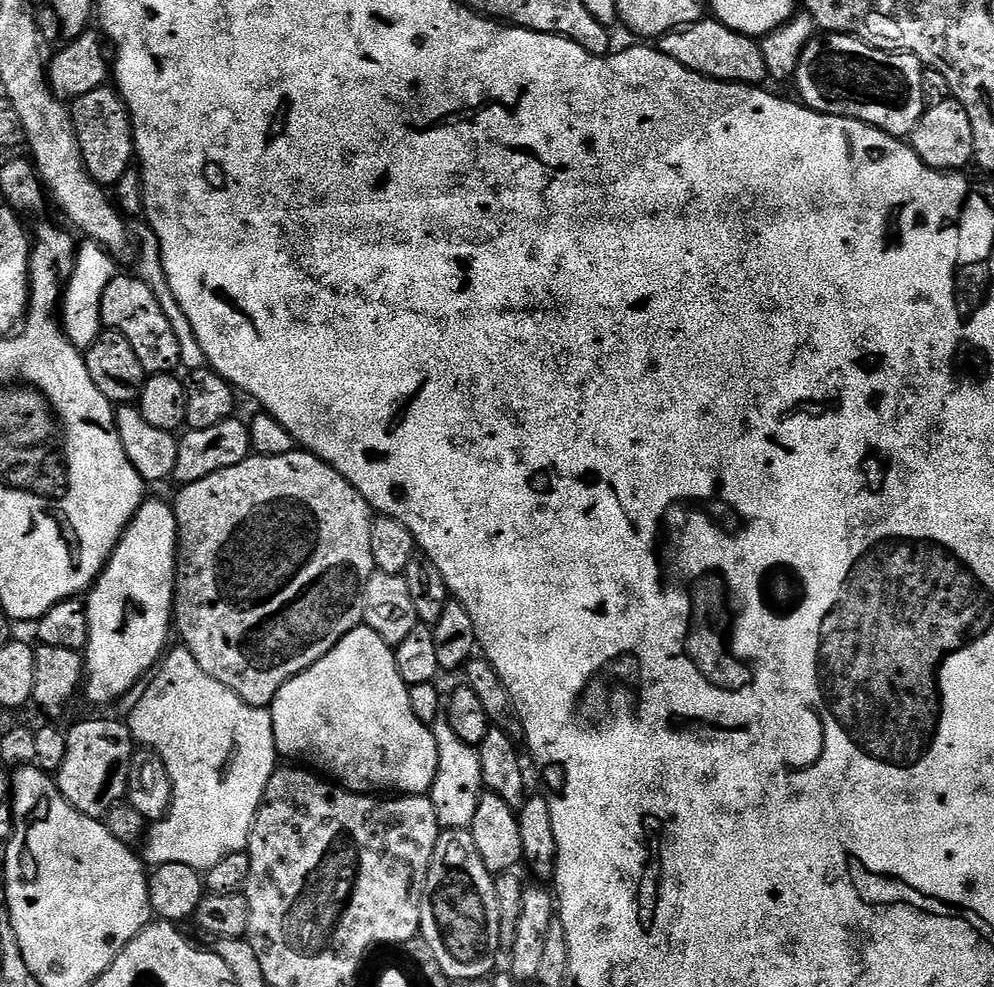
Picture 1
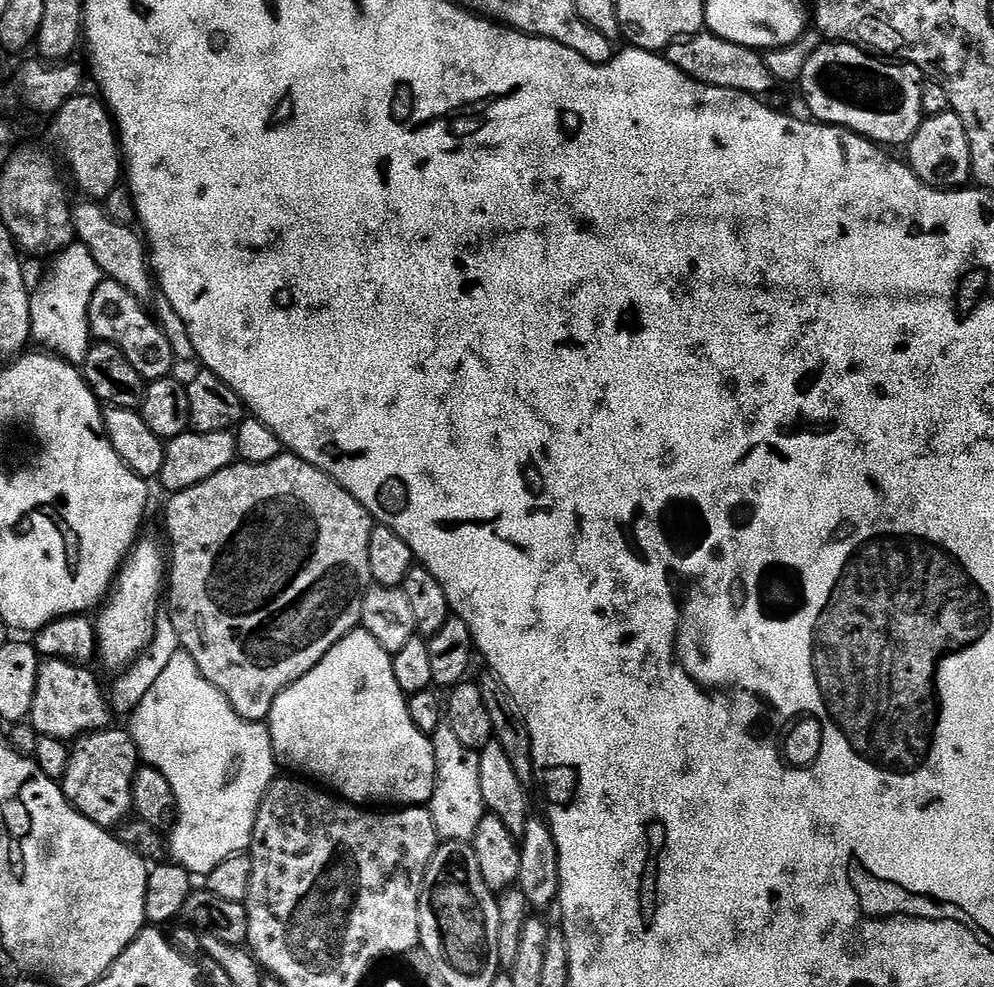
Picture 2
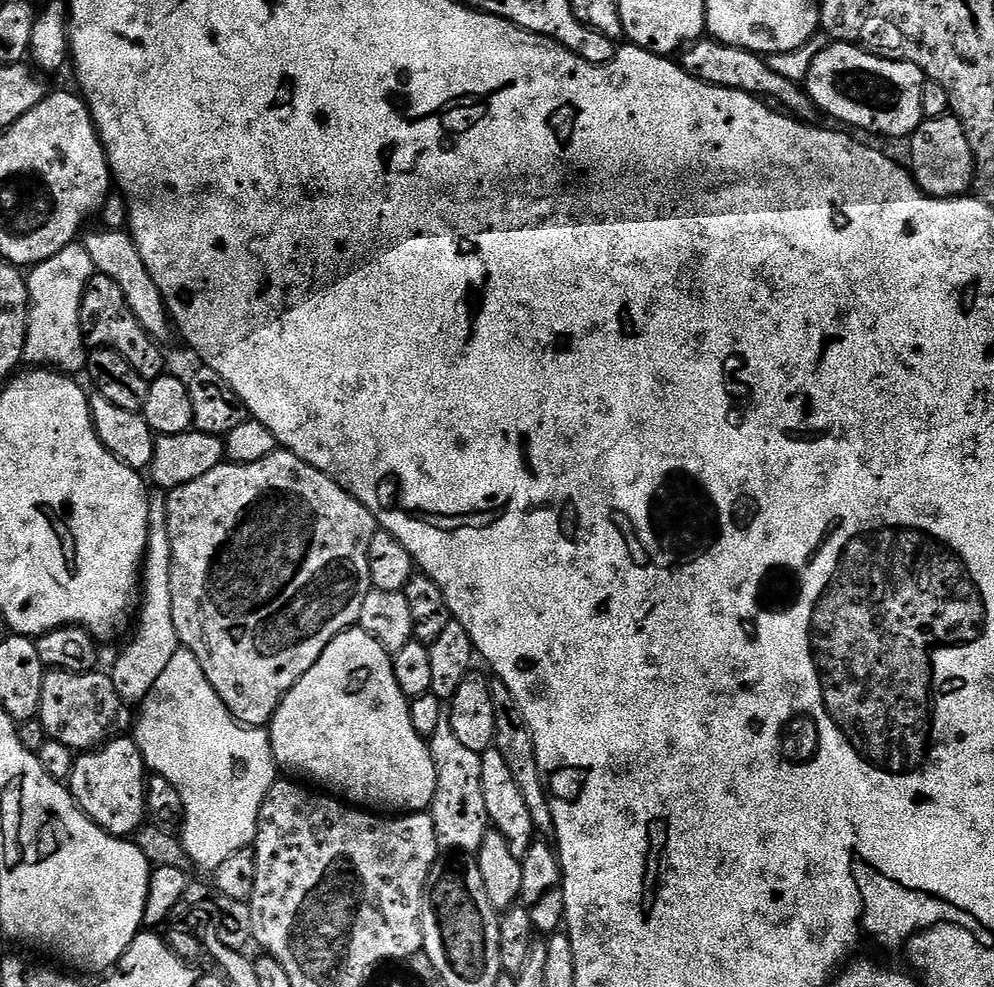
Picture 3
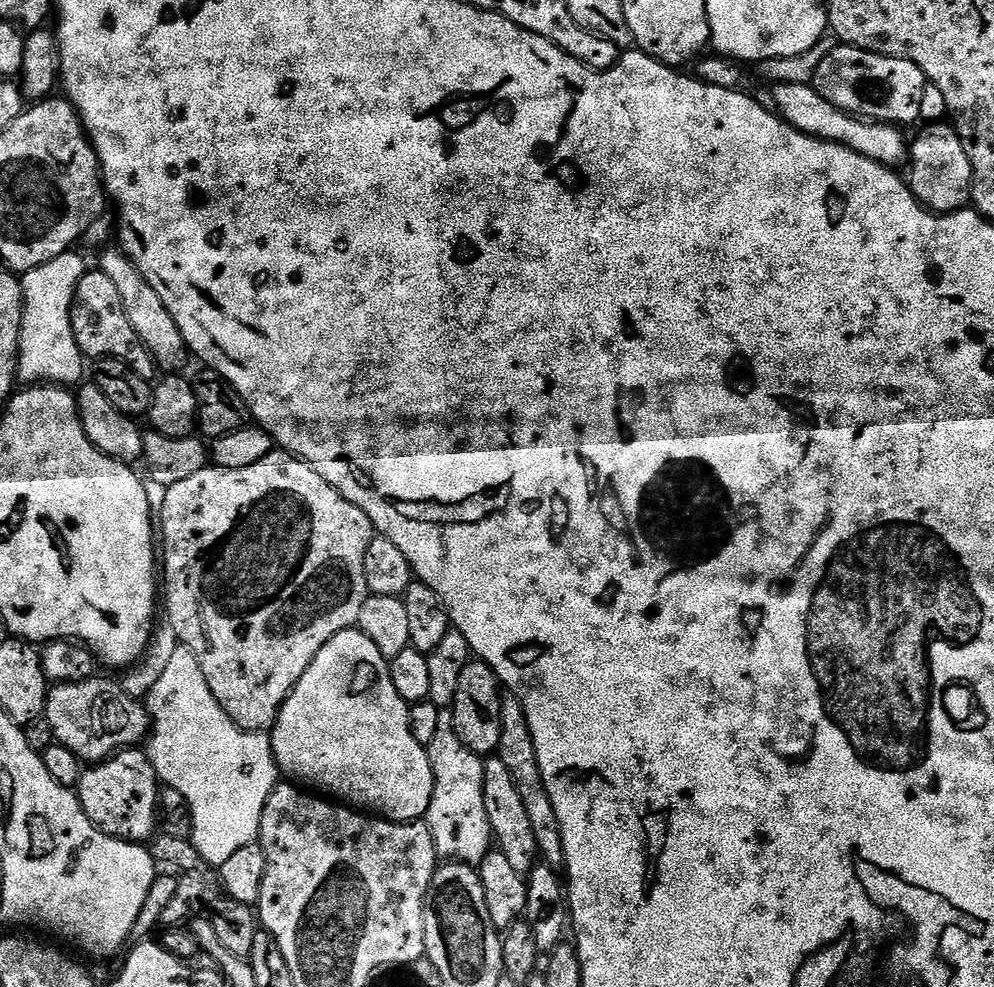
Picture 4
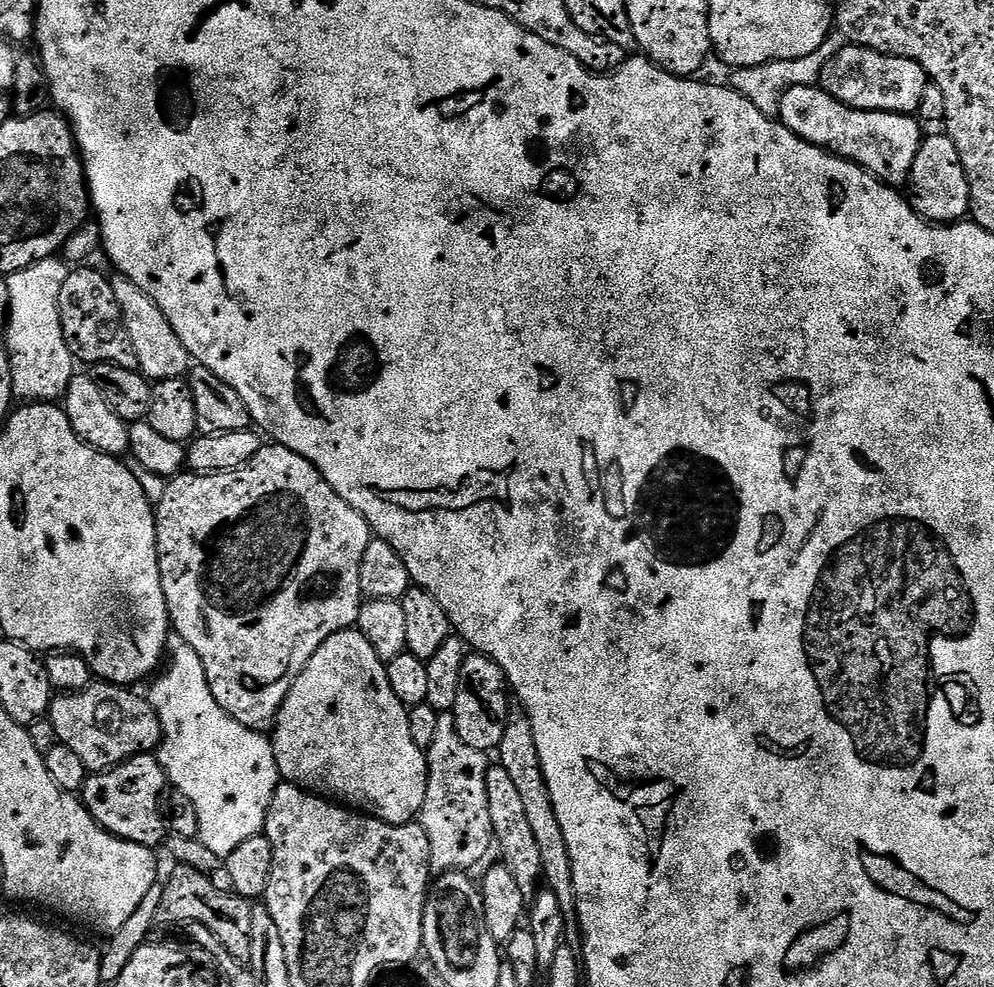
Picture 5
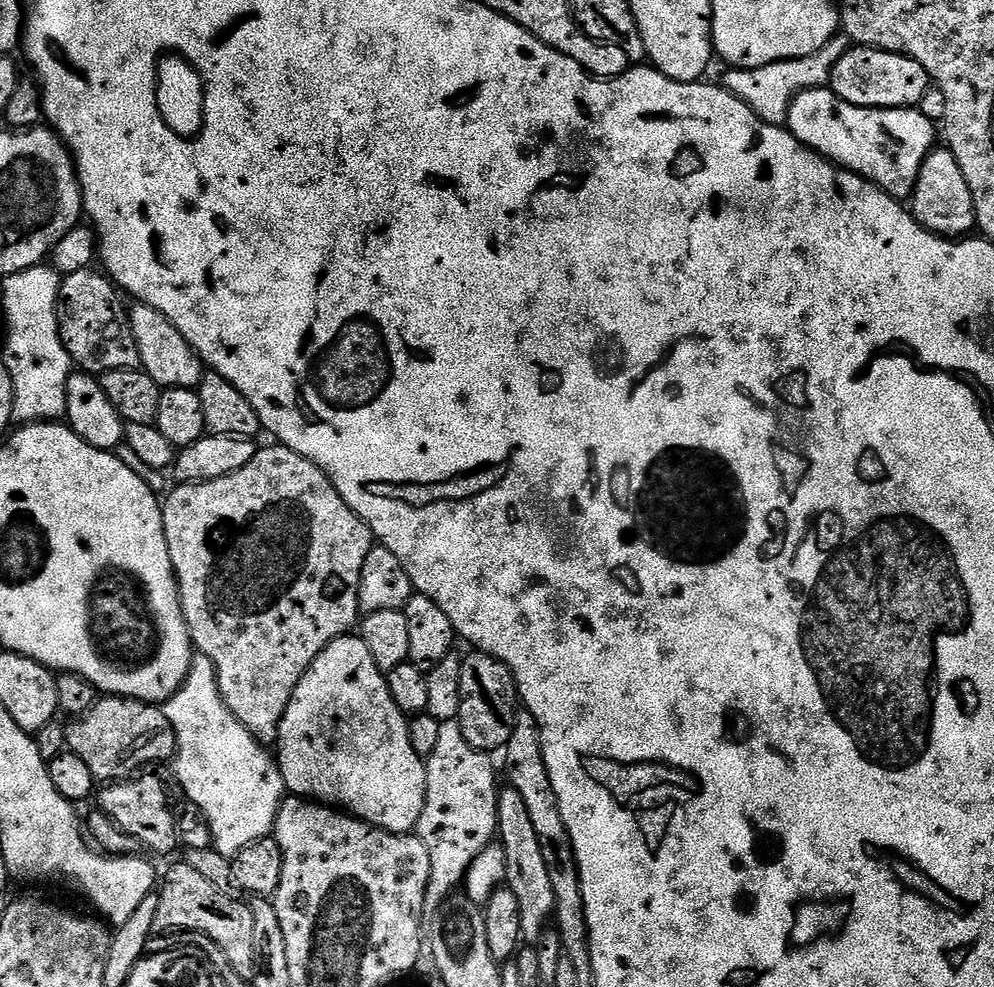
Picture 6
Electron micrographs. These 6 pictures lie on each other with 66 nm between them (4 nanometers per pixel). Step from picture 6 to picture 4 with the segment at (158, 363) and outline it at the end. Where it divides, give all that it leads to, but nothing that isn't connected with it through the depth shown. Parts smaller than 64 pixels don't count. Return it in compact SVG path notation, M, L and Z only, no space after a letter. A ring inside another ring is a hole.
M105 249L101 253L103 256L98 268L108 278L113 279L114 286L118 287L118 294L122 295L122 304L126 309L130 324L134 327L134 334L138 334L138 338L142 338L146 350L150 350L150 354L156 360L157 369L168 374L183 369L180 367L190 360L190 353L188 343L182 338L182 330L178 330L178 322L174 322L170 310L166 310L162 298L158 298L154 286L150 286L150 282L146 282L146 278L142 278L142 274L134 266L132 260L121 249L110 249Z

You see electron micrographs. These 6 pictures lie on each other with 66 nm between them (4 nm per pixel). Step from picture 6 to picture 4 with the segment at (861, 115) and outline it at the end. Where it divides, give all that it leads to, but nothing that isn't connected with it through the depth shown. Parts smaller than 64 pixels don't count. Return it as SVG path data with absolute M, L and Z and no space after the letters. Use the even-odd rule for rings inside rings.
M776 84L773 89L772 96L776 99L775 107L779 115L799 132L805 132L807 136L818 136L822 140L832 140L835 144L845 144L879 164L897 166L903 160L905 163L910 144L907 139L904 141L904 136L900 133L903 131L897 125L873 122L853 116L850 112L843 112L826 102L826 98L822 98L822 94L818 94L811 84Z

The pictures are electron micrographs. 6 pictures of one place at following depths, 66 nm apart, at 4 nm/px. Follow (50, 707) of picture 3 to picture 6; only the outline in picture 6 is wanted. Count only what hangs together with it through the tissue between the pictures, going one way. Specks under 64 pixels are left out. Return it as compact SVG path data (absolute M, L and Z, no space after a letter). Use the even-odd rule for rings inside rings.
M105 695L97 699L87 712L81 712L67 725L66 731L67 751L78 754L98 782L127 780L149 766L171 761L177 750L174 726L163 707L125 696Z

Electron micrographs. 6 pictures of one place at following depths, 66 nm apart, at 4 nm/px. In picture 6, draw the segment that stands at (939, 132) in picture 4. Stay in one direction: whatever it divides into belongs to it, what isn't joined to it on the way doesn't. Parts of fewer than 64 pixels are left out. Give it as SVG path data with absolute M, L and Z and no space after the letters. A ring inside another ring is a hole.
M947 146L933 147L922 162L918 182L910 197L910 211L921 228L934 232L937 236L964 238L971 233L968 231L976 228L976 211L970 186L966 186L966 178L958 166L958 158L954 158Z

